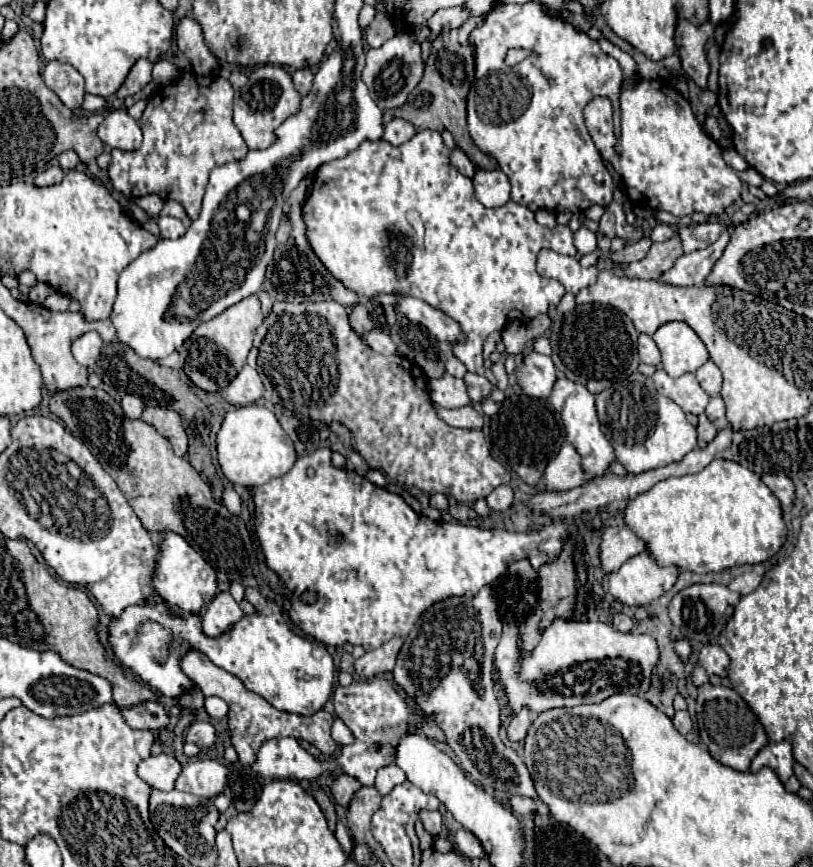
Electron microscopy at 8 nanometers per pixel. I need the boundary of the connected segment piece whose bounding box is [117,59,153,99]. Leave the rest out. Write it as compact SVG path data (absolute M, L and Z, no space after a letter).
M139 59L131 67L131 73L123 81L121 89L117 91L117 97L119 99L125 99L127 95L135 95L141 87L145 87L151 81L151 69L153 69L153 63L149 59Z

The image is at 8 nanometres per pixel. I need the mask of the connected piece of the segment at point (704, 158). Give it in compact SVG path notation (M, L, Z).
M643 79L637 85L623 89L621 93L621 127L623 133L617 139L599 139L599 133L591 133L603 159L609 161L625 181L629 199L645 209L663 209L675 217L685 217L695 211L705 215L721 215L741 193L741 179L723 161L721 147L701 129L689 103L671 87L669 81Z

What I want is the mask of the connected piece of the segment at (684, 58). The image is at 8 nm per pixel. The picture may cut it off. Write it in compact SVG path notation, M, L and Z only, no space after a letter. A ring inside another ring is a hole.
M685 19L677 21L675 43L677 43L683 69L703 89L707 89L707 75L709 75L705 43L709 37L713 37L713 33L715 33L715 25L711 21L705 21L699 27Z

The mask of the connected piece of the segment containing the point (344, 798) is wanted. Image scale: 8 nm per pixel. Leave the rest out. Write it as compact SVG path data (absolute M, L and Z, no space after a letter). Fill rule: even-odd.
M337 775L331 783L331 793L335 797L335 801L341 807L349 807L349 801L353 797L353 793L361 787L361 783L355 777L347 777L347 775Z

